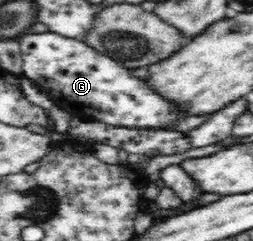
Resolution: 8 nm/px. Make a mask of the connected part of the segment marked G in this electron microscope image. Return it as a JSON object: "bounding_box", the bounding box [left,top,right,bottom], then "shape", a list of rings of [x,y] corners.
{"bounding_box":[17,32,186,130],"shape":[[[56,32],[27,33],[17,38],[22,60],[23,75],[51,96],[54,104],[63,110],[85,121],[103,122],[113,127],[145,128],[164,130],[166,124],[171,124],[186,116],[176,114],[172,106],[164,98],[158,96],[143,80],[137,80],[129,73],[130,69],[115,62],[109,56],[97,52],[83,40],[67,38]]]}

